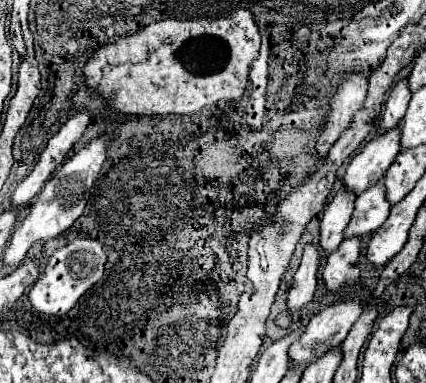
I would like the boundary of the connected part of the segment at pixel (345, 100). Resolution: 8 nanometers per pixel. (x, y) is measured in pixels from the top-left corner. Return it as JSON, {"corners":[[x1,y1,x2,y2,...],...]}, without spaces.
{"corners":[[348,75,338,87,338,93,330,101,330,117,324,125,320,139,316,141,316,151,320,157,326,157,338,137,350,127,354,113,360,111,356,107,362,107,366,99,366,87,368,81,362,75]]}

